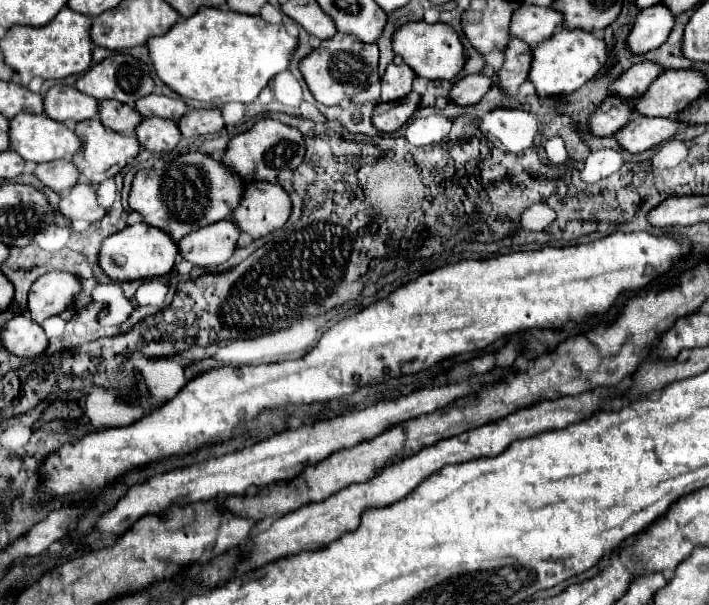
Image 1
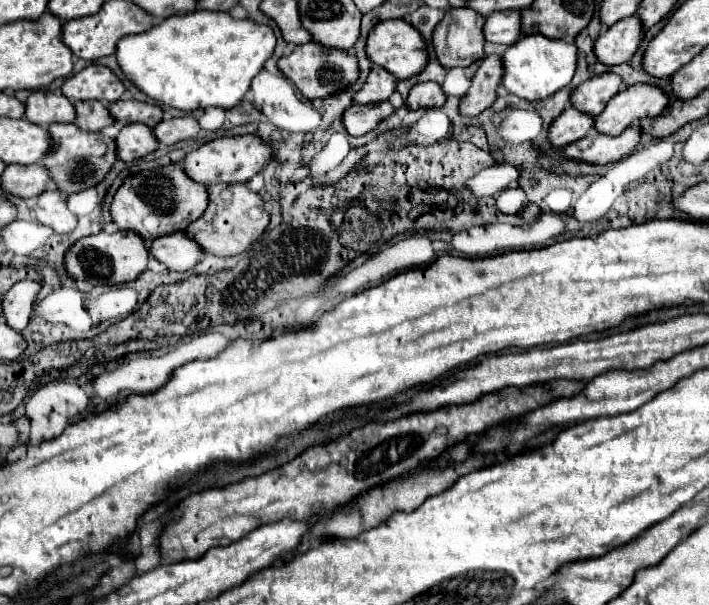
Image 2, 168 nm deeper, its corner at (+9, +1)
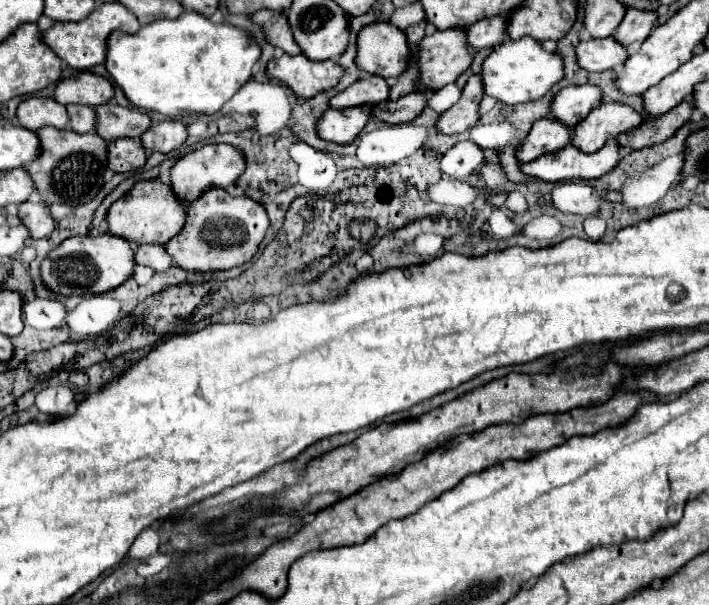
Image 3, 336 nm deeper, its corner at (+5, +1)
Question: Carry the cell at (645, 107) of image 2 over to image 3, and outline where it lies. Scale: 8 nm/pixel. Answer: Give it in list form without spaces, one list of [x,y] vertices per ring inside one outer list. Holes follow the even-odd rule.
[[[602,103],[588,113],[580,125],[574,127],[572,145],[582,153],[596,153],[606,141],[642,123],[642,115],[628,105]]]

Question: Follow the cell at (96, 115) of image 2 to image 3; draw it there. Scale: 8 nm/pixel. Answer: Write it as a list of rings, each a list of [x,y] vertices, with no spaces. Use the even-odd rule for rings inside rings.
[[[68,105],[66,107],[70,117],[70,129],[76,133],[90,133],[94,131],[94,109],[88,105]]]

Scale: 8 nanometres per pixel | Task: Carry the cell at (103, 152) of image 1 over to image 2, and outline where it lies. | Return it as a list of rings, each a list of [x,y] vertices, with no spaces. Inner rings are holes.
[[[52,123],[48,127],[54,139],[54,151],[44,157],[44,167],[52,173],[62,193],[78,193],[92,185],[98,185],[116,161],[116,141],[102,135],[80,129],[76,123]]]

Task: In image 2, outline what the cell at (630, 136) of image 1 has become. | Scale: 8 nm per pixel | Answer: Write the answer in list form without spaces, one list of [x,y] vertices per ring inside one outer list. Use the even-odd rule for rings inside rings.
[[[630,125],[618,137],[604,137],[602,133],[596,133],[596,129],[592,129],[584,139],[564,147],[564,153],[572,159],[606,165],[630,155],[632,149],[638,147],[640,139],[642,139],[642,133],[638,125]]]

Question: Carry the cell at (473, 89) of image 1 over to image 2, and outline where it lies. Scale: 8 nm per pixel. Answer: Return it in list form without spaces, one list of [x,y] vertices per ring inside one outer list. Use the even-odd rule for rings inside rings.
[[[418,83],[412,87],[406,107],[416,109],[428,109],[428,107],[442,107],[446,103],[446,93],[438,83]]]

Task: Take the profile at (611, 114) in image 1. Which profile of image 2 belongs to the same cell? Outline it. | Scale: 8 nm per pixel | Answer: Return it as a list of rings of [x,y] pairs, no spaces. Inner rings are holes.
[[[566,107],[550,127],[552,147],[564,147],[578,139],[584,139],[592,129],[592,121],[594,117],[588,117],[588,113],[578,113],[574,107]]]

